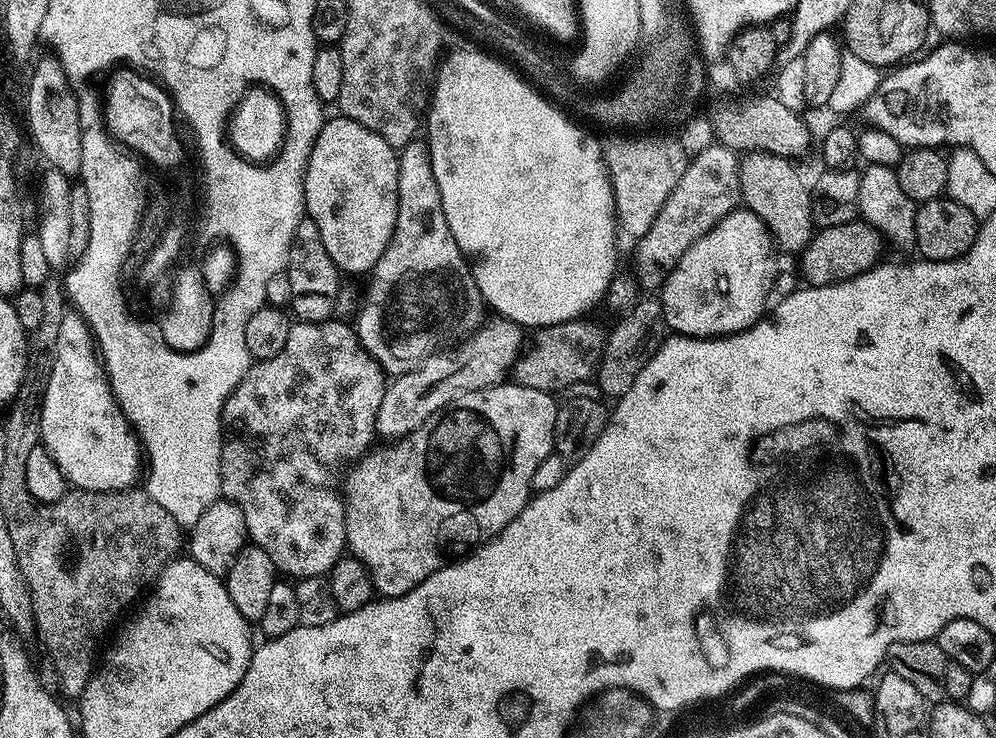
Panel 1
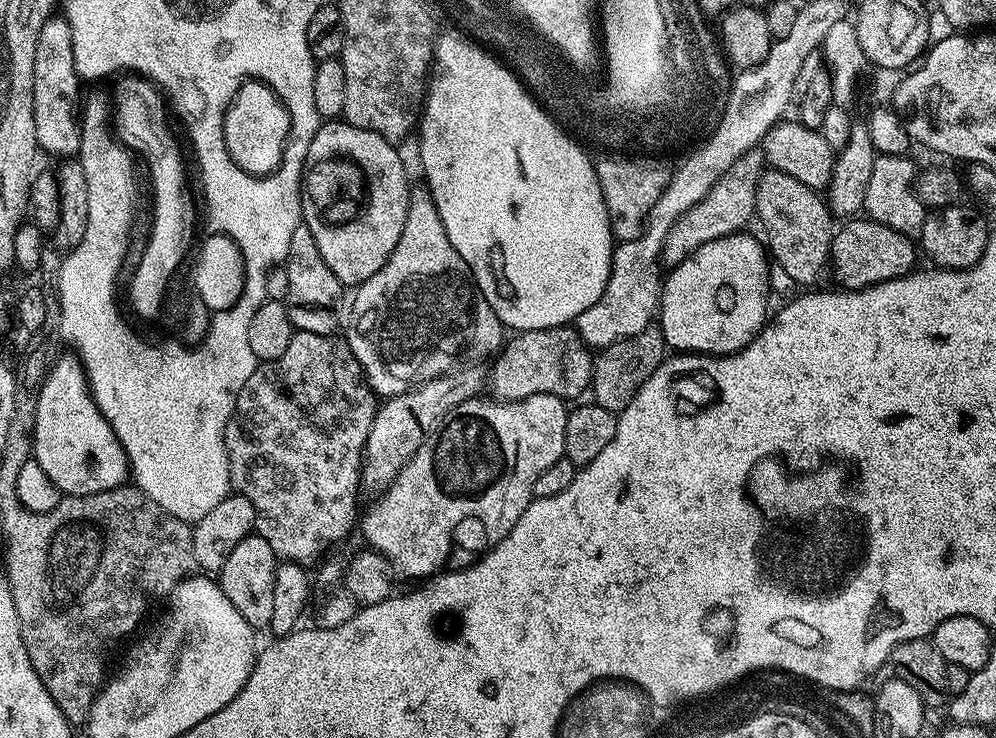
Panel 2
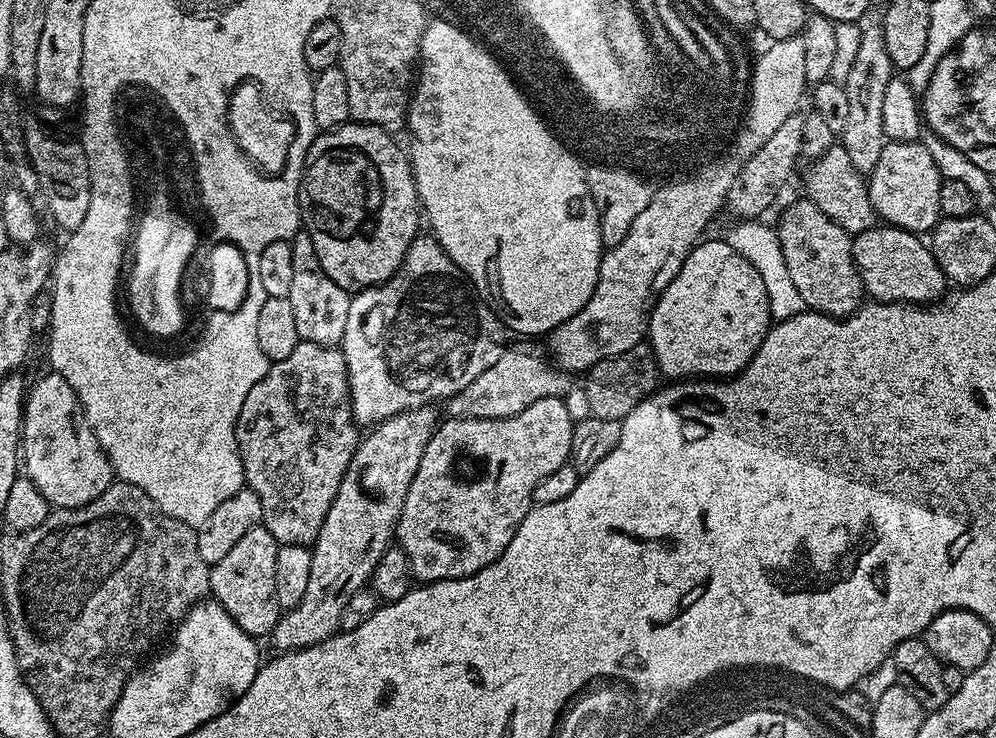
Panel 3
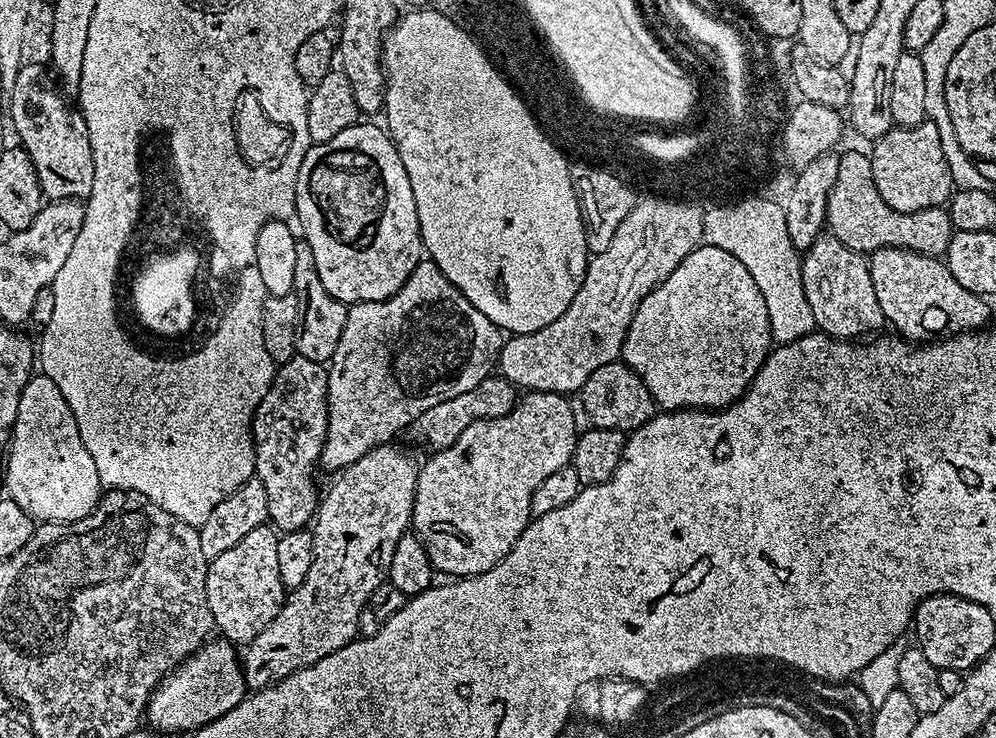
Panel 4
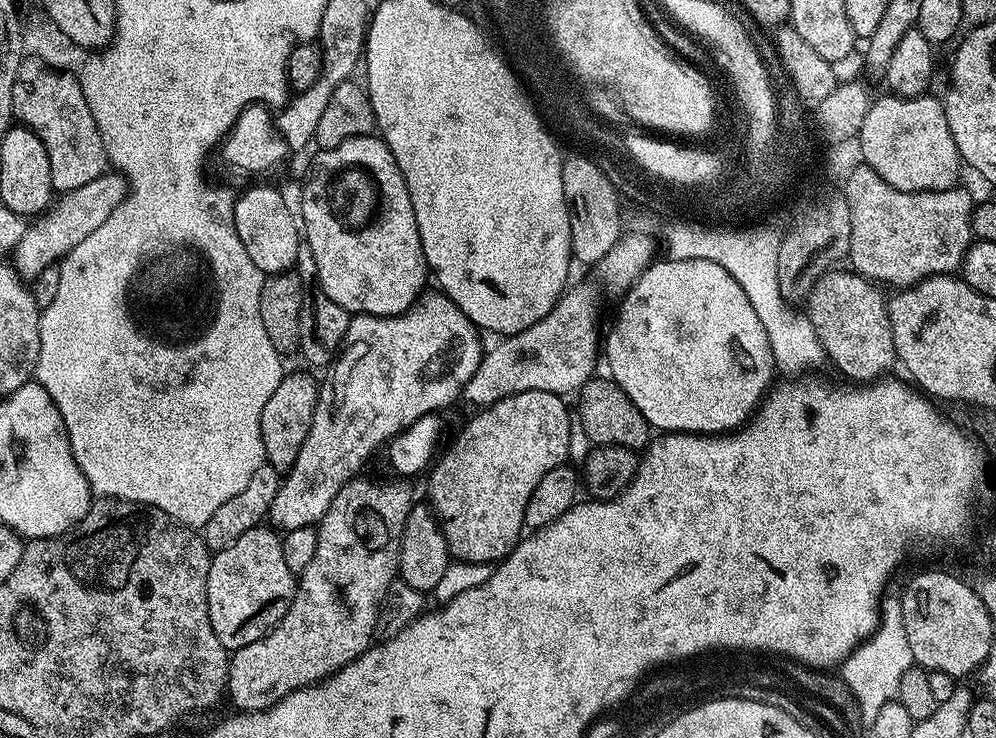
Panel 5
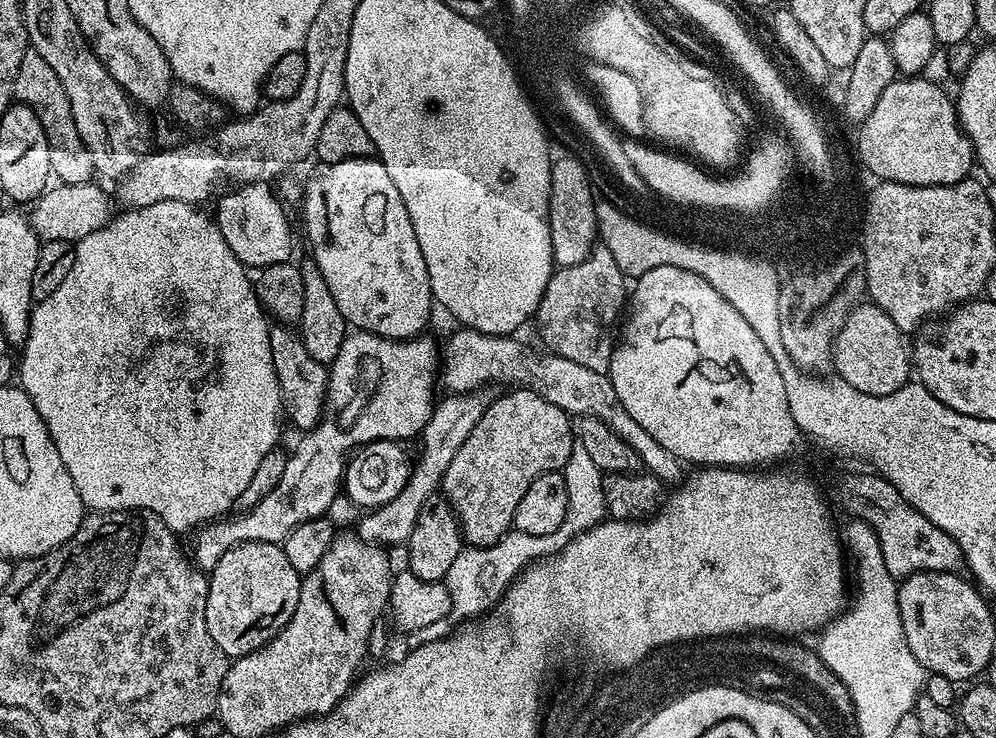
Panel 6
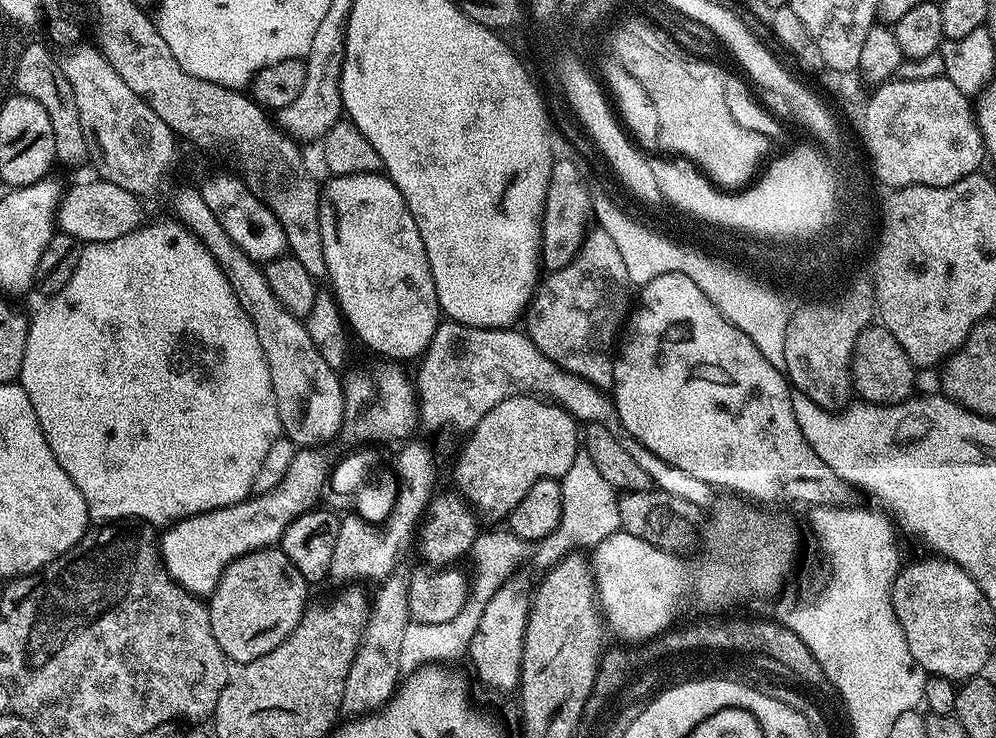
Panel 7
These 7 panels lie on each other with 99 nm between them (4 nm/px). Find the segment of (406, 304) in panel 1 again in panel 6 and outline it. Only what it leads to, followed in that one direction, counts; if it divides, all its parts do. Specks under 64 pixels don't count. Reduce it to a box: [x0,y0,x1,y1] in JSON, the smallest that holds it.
[194,330,442,570]

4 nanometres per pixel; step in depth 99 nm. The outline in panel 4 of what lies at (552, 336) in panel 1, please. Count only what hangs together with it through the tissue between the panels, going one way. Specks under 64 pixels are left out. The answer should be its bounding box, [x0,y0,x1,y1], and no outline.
[406,374,517,452]

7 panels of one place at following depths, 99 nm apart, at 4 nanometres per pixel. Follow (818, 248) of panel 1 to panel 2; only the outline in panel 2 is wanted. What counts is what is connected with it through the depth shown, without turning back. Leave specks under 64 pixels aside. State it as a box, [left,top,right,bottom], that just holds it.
[830,218,918,290]

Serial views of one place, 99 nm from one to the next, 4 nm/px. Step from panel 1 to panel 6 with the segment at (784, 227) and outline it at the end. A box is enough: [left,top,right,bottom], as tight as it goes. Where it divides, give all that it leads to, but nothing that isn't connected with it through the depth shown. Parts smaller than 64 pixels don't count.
[832,304,914,396]

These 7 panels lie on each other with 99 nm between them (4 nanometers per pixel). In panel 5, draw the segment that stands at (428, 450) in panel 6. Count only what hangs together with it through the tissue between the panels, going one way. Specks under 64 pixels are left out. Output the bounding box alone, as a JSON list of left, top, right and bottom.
[462,288,598,410]

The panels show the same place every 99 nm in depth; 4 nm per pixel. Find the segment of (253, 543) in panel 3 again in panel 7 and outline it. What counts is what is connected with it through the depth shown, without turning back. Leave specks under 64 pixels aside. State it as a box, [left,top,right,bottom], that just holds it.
[207,547,310,666]

